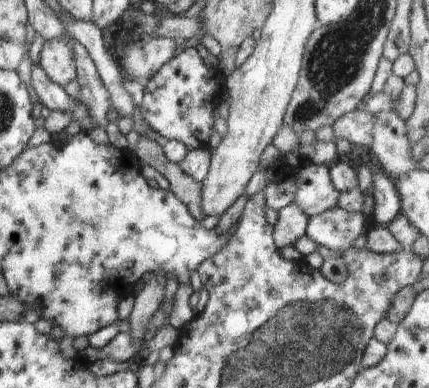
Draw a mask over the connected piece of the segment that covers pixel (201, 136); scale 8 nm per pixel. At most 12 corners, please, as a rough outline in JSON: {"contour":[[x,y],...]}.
{"contour":[[181,48],[144,83],[152,130],[209,148],[225,78]]}

